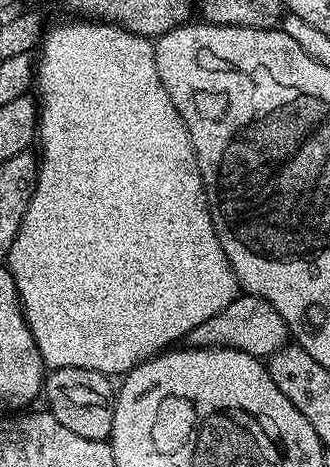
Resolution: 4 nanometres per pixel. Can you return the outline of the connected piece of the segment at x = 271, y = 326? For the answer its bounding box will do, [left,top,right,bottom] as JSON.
[187,293,291,360]

